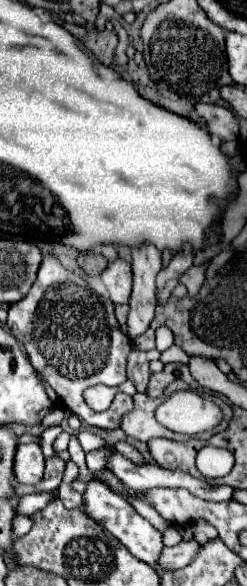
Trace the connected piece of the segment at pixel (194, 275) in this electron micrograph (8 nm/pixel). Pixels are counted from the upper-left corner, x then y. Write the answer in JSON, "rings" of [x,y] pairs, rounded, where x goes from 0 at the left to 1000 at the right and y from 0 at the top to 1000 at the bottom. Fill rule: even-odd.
{"rings":[[[769,456],[737,473],[729,473],[729,483],[761,490],[761,503],[769,507],[794,507],[818,483],[826,483],[826,456]]]}

